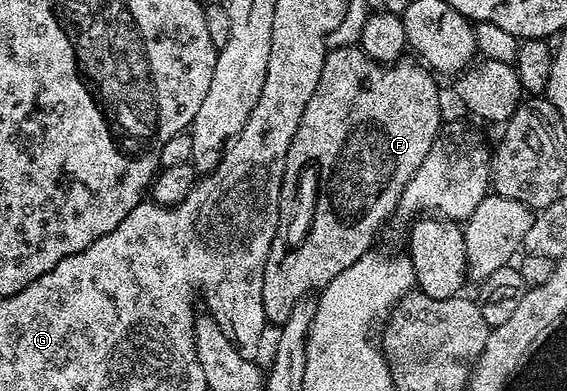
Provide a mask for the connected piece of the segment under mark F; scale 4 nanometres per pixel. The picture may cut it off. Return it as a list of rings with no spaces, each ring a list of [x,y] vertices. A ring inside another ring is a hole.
[[[359,46],[334,47],[328,52],[322,65],[322,77],[318,77],[318,85],[314,89],[314,97],[306,101],[306,109],[302,113],[302,121],[298,121],[298,133],[294,133],[294,141],[290,141],[290,149],[286,153],[284,176],[280,186],[280,220],[276,226],[276,236],[270,245],[269,256],[266,257],[265,276],[262,282],[262,308],[269,324],[283,325],[290,317],[294,305],[299,299],[319,292],[327,283],[334,281],[342,269],[350,269],[354,261],[358,261],[368,251],[373,250],[372,238],[380,231],[380,226],[389,218],[393,218],[398,201],[414,173],[418,173],[418,165],[426,161],[426,153],[430,153],[430,145],[434,145],[436,136],[442,130],[440,119],[440,91],[436,88],[437,76],[427,66],[416,63],[397,61],[383,69],[375,59],[371,59]]]

